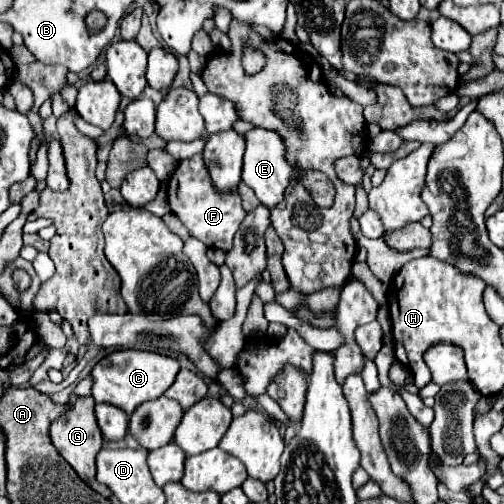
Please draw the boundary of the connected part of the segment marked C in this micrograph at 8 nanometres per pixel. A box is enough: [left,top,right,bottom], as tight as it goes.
[91,349,179,415]

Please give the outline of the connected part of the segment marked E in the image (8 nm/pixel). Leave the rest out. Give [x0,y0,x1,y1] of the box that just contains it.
[243,129,291,207]

